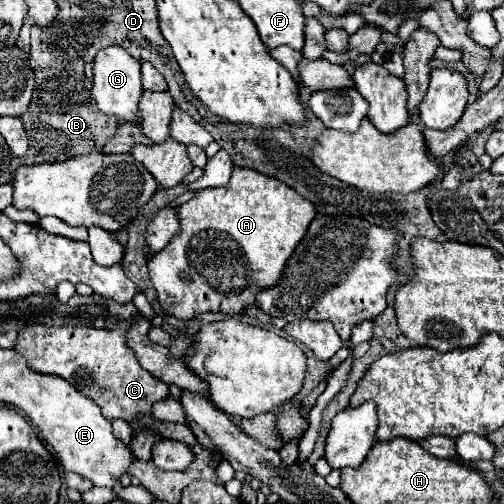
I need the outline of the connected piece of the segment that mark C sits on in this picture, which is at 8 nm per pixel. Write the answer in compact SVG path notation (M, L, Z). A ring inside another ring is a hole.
M130 320L116 322L116 328L30 324L18 334L14 350L26 358L34 372L56 374L84 396L92 398L100 406L104 418L122 418L132 424L136 418L152 414L152 404L170 396L168 384L140 368L132 348L128 348L126 334L132 326L134 322Z

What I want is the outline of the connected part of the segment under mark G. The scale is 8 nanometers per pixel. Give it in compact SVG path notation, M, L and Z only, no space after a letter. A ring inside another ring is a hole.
M108 46L100 50L94 58L94 86L92 96L98 104L98 110L106 116L114 116L118 120L128 122L140 122L140 96L144 88L140 84L140 62L132 58L124 48L120 46Z

